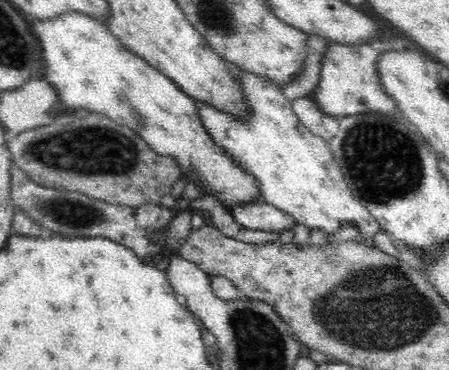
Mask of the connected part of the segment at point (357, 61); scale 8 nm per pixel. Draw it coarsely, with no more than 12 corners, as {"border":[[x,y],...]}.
{"border":[[328,39],[314,94],[324,114],[396,113],[381,53]]}

